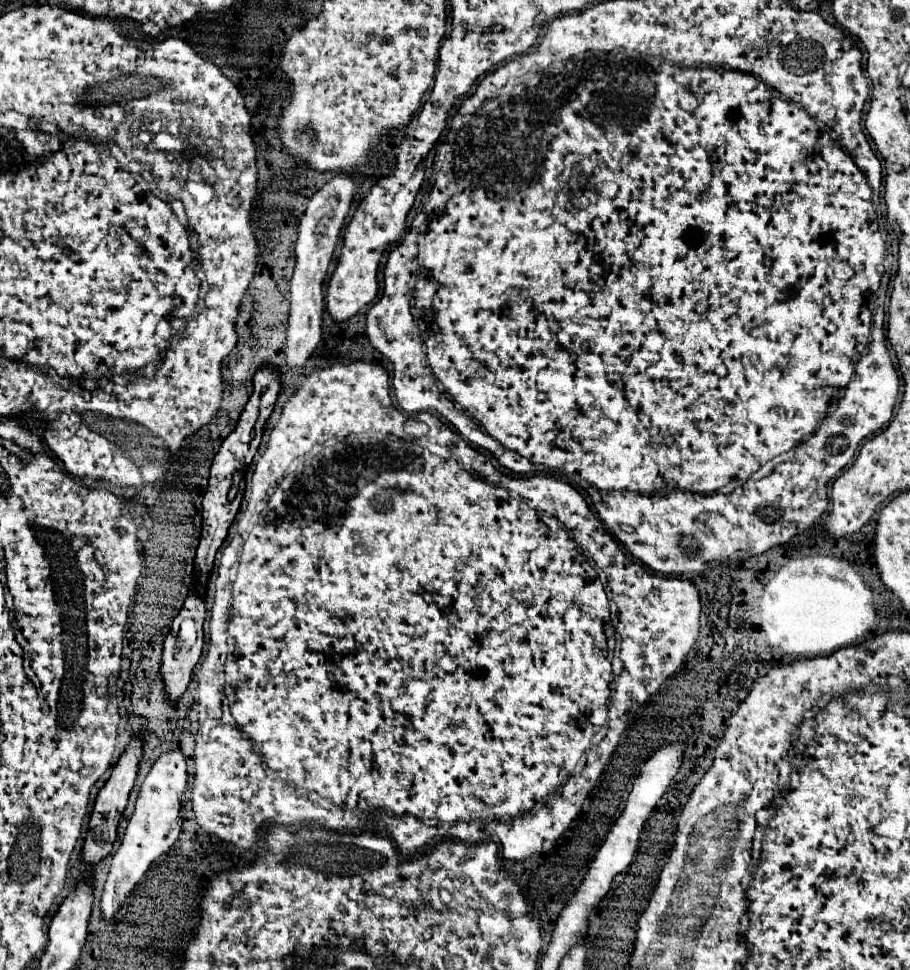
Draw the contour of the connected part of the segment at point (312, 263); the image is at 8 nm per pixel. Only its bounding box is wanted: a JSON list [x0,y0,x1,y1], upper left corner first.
[284,177,354,369]

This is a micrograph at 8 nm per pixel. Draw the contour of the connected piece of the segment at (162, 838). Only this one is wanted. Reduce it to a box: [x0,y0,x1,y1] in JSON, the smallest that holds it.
[100,751,186,921]

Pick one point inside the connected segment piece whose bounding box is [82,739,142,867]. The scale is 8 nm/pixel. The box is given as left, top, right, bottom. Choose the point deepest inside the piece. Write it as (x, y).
(112, 799)

